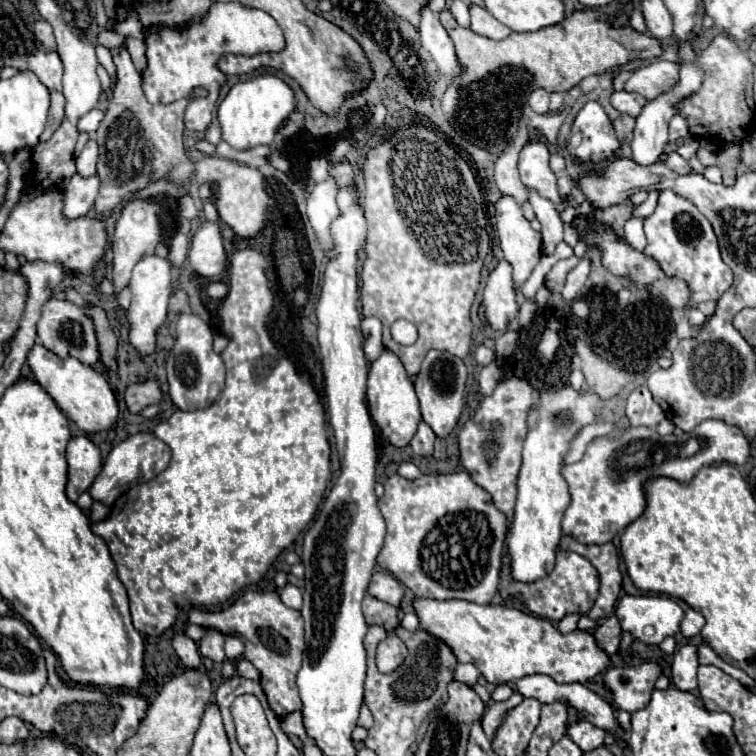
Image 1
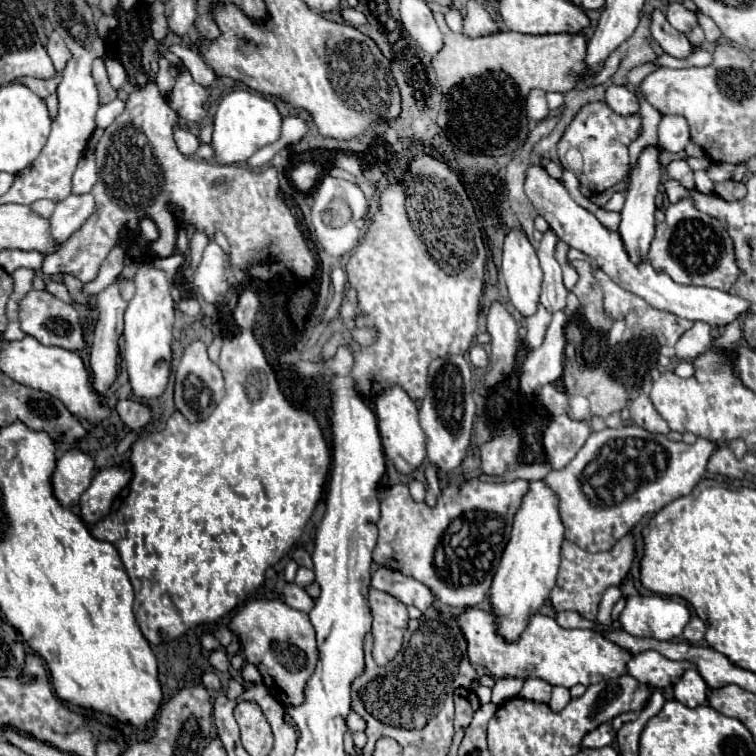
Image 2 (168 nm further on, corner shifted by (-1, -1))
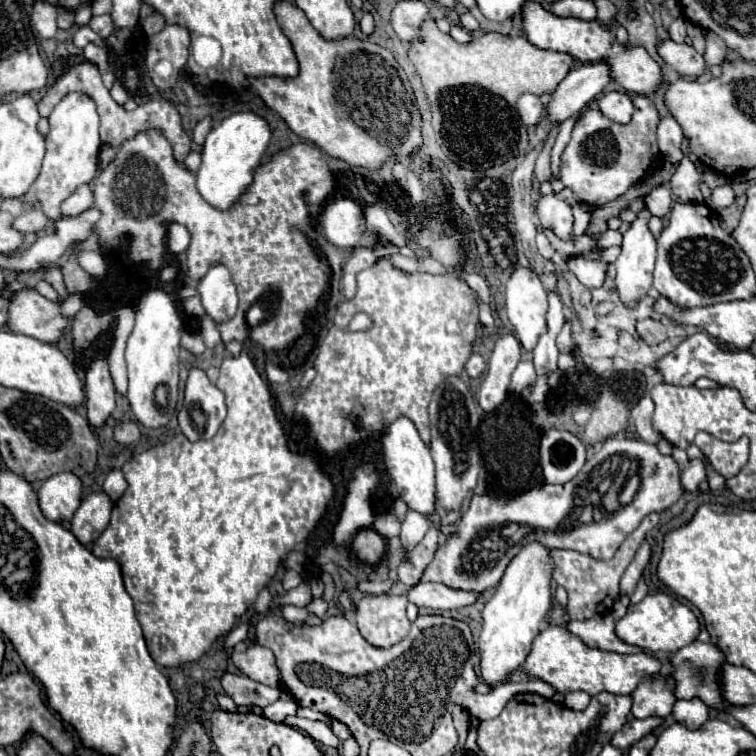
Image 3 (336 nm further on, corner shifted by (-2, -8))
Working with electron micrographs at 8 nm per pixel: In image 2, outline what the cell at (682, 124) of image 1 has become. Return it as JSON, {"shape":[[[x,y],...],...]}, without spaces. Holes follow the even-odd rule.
{"shape":[[[665,115],[659,123],[659,147],[663,151],[679,153],[689,143],[689,127],[685,117]]]}

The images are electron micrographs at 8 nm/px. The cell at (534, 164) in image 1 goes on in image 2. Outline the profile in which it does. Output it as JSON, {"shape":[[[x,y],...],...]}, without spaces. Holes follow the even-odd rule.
{"shape":[[[531,165],[527,169],[525,177],[525,195],[533,203],[533,207],[539,211],[539,215],[551,225],[551,229],[559,235],[559,239],[573,249],[585,253],[591,257],[599,269],[603,269],[617,285],[625,287],[627,291],[643,297],[649,305],[661,311],[669,311],[677,317],[691,319],[691,321],[705,321],[709,325],[723,327],[737,319],[739,315],[745,315],[749,309],[749,303],[741,297],[735,297],[731,293],[711,289],[711,287],[695,287],[695,285],[679,285],[675,283],[665,271],[659,271],[651,265],[649,259],[643,259],[639,263],[633,263],[629,253],[625,251],[623,239],[619,231],[607,229],[591,211],[583,209],[575,199],[569,195],[569,191],[563,187],[561,181],[553,179],[543,165]]]}

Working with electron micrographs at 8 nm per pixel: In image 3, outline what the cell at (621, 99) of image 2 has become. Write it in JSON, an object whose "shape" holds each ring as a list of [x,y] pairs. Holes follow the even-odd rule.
{"shape":[[[606,92],[598,100],[598,110],[610,120],[626,124],[632,118],[634,106],[632,106],[632,100],[628,98],[626,92]]]}

